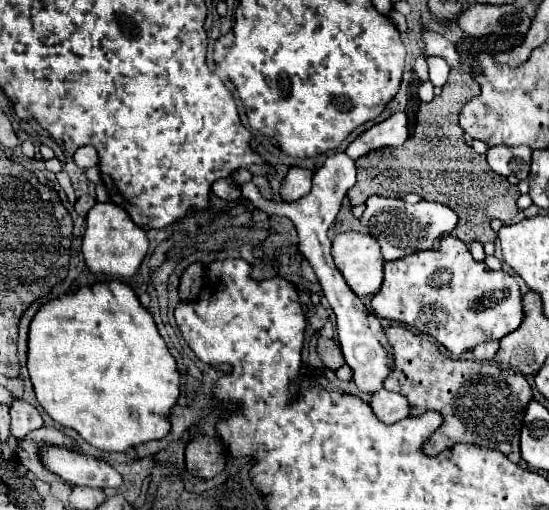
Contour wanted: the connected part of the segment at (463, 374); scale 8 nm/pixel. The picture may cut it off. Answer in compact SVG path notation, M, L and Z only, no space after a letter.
M389 326L385 332L395 356L395 370L385 380L385 388L409 400L411 416L419 416L427 410L437 410L443 416L443 424L427 440L427 454L437 454L465 442L499 450L507 454L511 462L521 460L519 432L527 404L533 400L533 390L523 374L499 368L493 362L453 360L441 354L425 336L405 330L405 326Z

